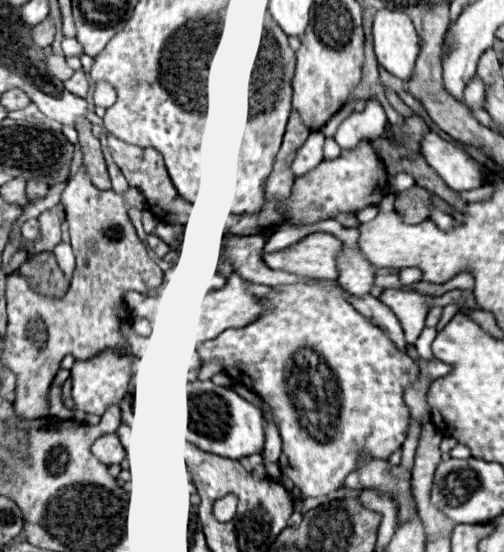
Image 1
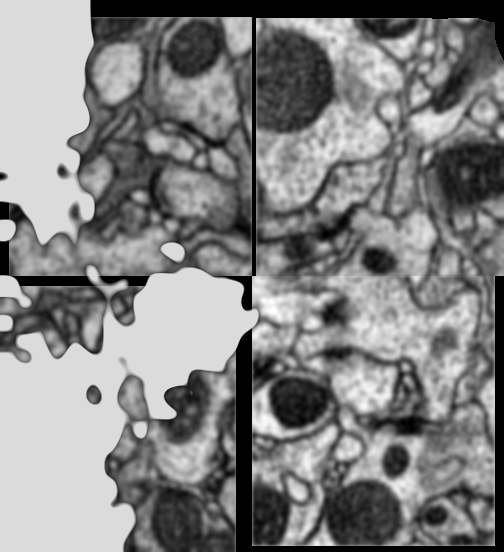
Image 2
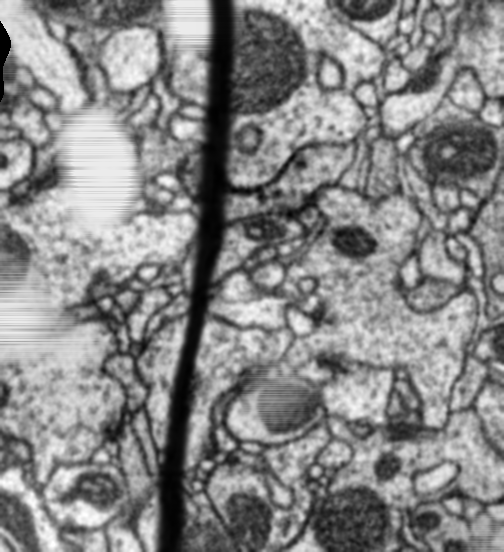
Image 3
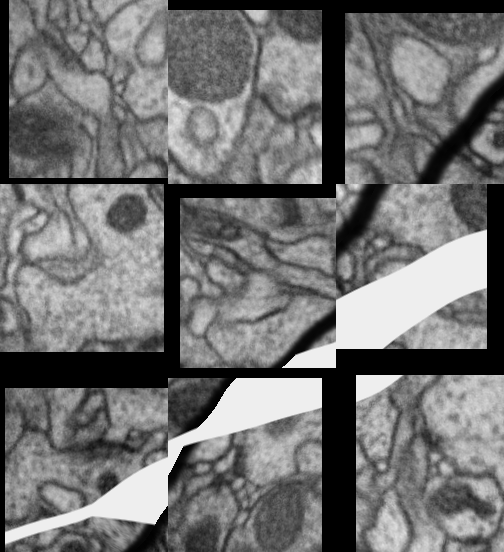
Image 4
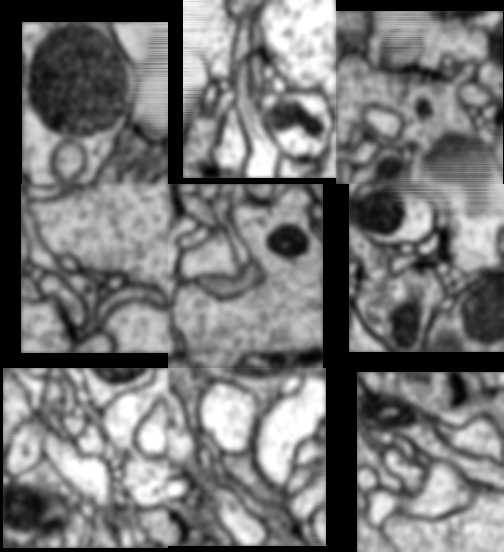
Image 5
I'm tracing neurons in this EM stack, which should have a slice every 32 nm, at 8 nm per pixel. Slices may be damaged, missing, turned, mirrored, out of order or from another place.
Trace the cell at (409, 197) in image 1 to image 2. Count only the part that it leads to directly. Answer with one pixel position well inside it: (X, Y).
(133, 216)

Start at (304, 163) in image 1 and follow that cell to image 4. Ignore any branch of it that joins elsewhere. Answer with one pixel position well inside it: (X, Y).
(288, 134)

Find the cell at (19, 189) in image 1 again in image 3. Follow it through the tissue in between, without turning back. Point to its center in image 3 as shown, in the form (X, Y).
(467, 201)

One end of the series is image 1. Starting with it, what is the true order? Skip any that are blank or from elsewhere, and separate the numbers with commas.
1, 2, 3, 4, 5

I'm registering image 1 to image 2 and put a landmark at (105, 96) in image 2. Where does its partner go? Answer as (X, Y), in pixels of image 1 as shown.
(408, 68)

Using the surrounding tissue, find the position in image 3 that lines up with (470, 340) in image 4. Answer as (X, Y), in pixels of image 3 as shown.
(38, 357)

